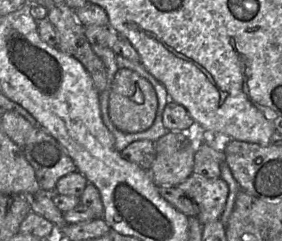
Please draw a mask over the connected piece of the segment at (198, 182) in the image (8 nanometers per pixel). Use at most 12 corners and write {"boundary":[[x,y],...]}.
{"boundary":[[192,174],[177,188],[202,225],[220,219],[229,194],[220,177]]}

